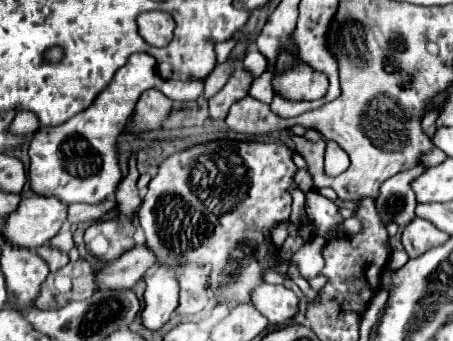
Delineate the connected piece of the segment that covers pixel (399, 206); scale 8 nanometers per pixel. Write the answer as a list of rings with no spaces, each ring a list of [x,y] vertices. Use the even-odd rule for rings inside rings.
[[[414,167],[412,171],[400,171],[392,179],[386,179],[380,187],[380,195],[376,197],[376,211],[384,225],[394,221],[398,227],[406,227],[416,215],[416,197],[410,189],[410,181],[418,177],[424,167]]]

